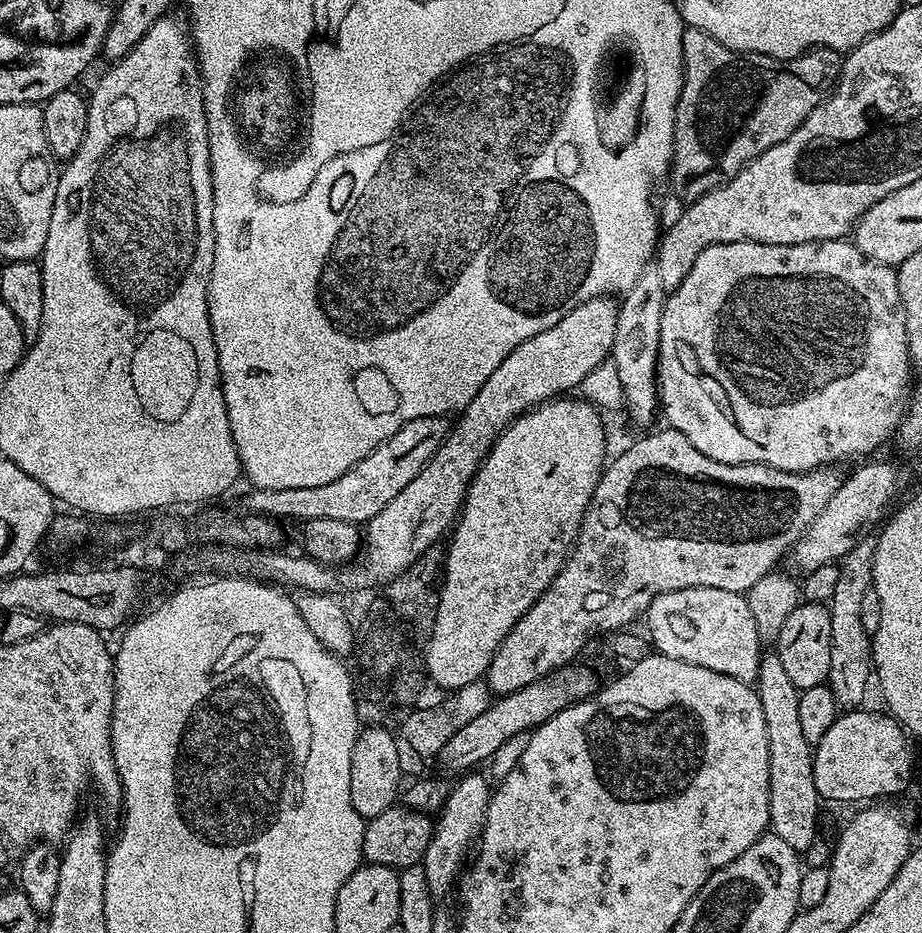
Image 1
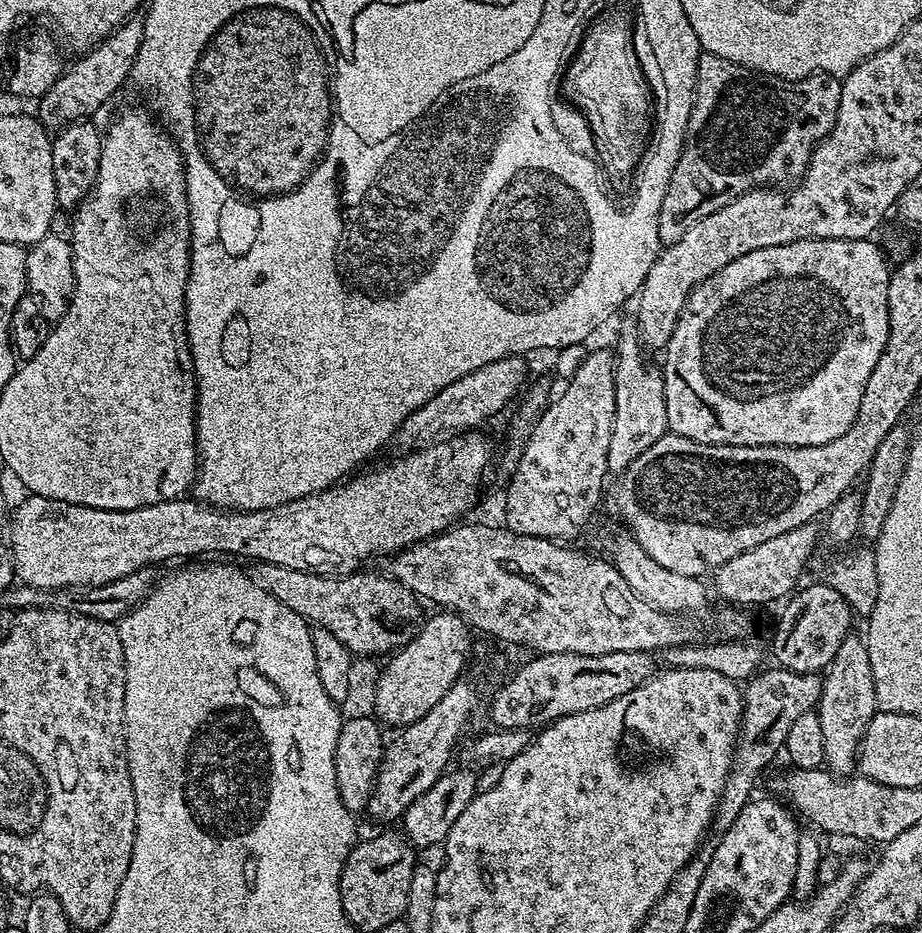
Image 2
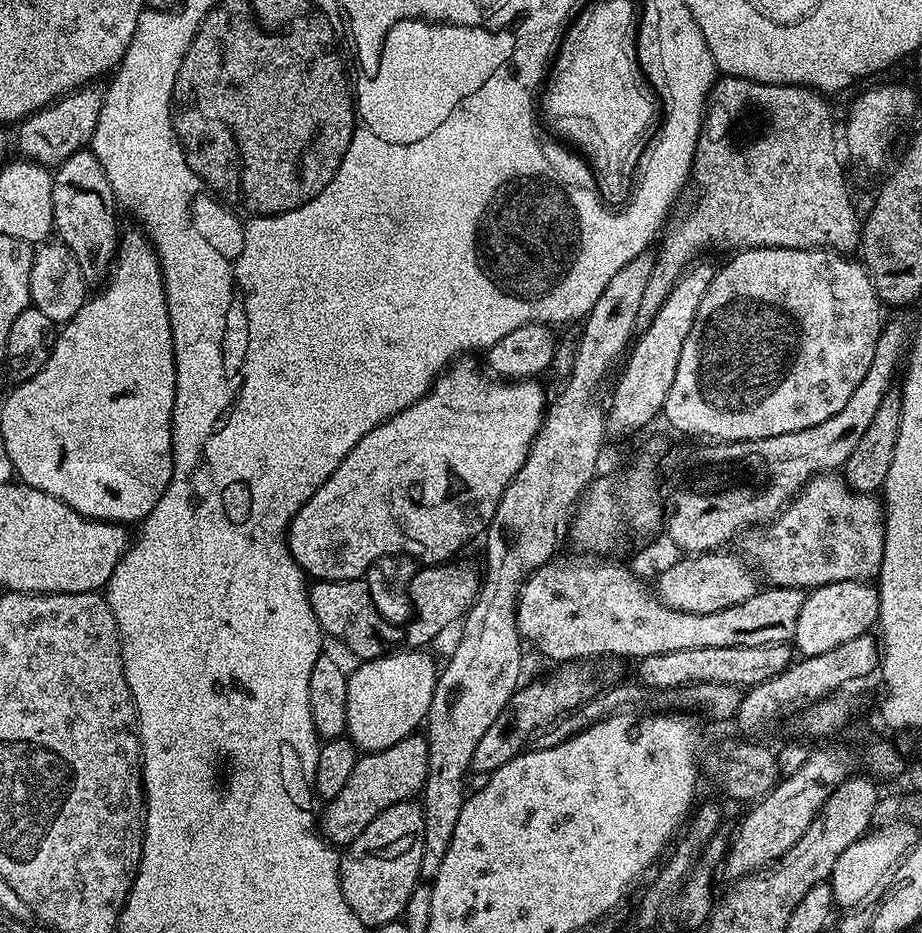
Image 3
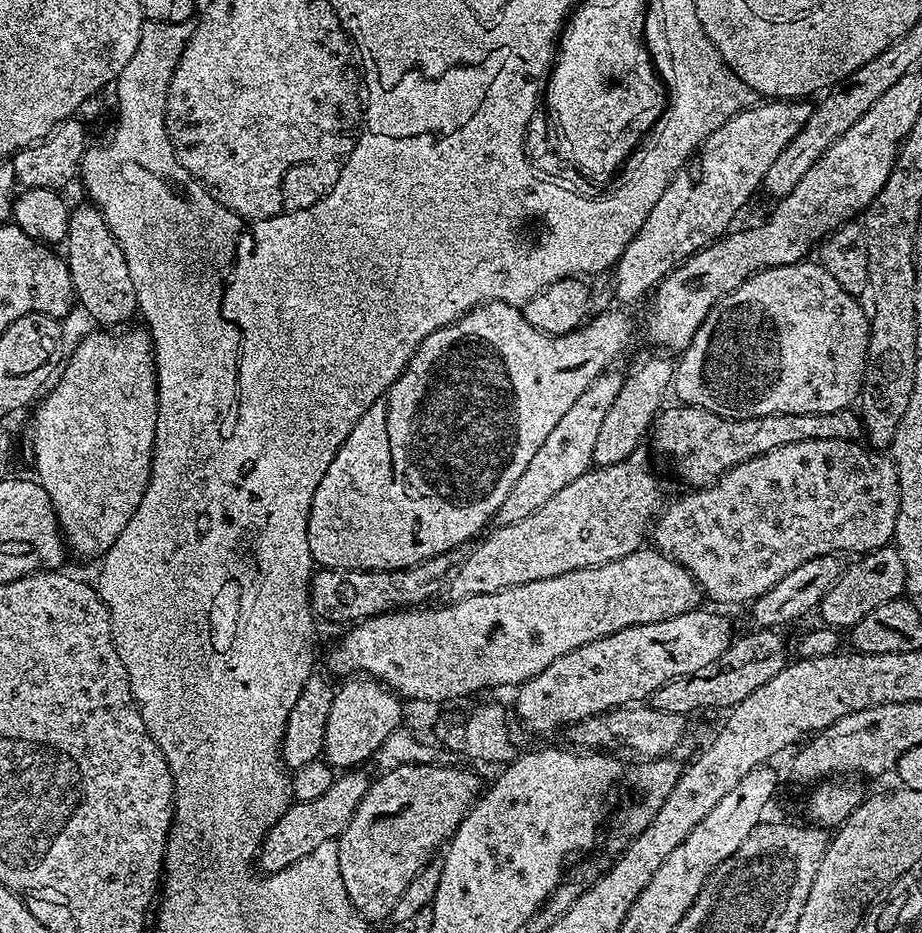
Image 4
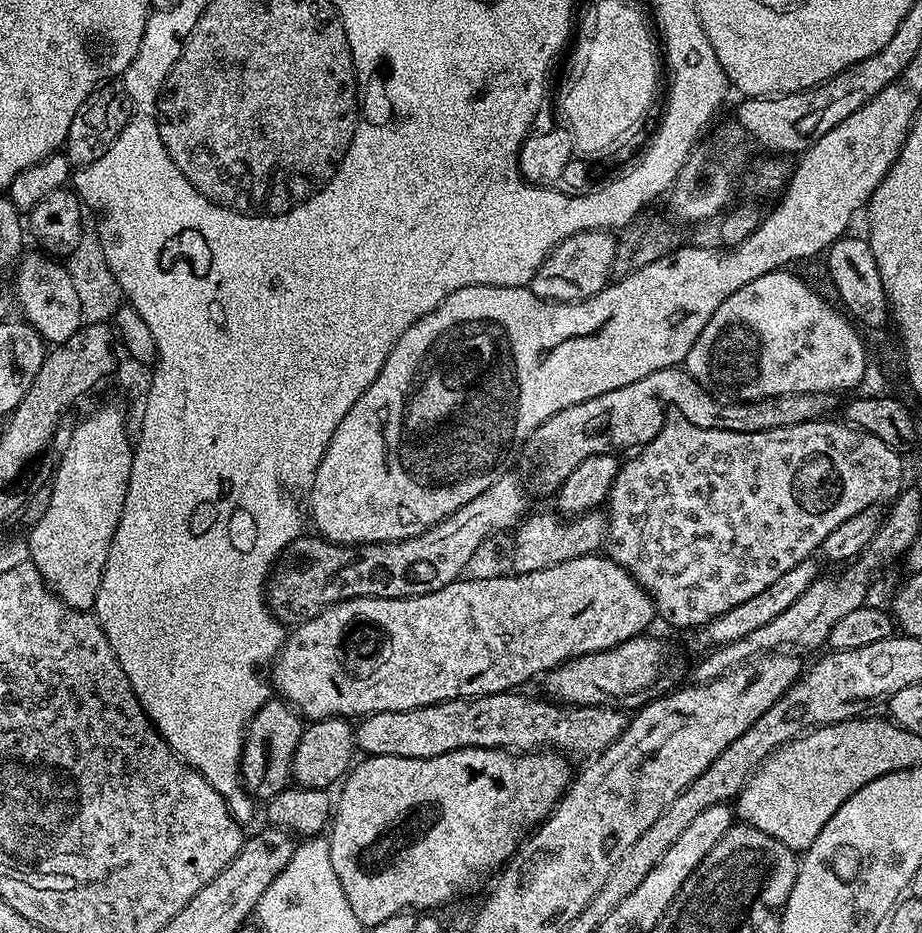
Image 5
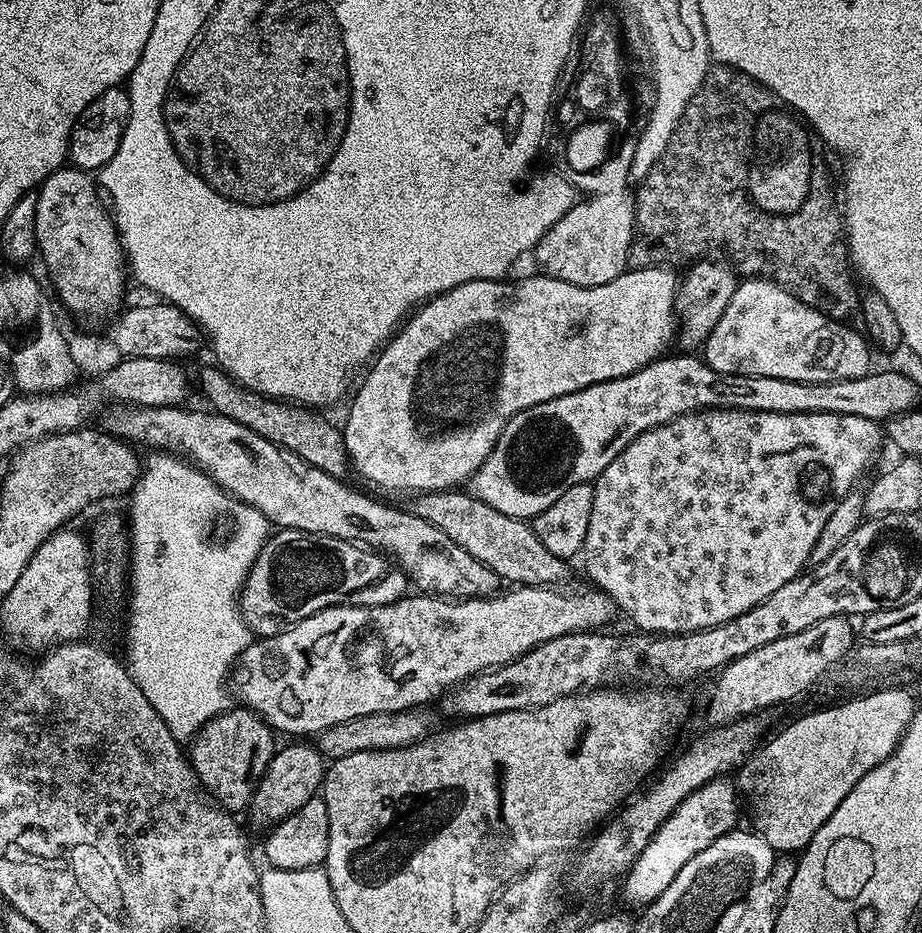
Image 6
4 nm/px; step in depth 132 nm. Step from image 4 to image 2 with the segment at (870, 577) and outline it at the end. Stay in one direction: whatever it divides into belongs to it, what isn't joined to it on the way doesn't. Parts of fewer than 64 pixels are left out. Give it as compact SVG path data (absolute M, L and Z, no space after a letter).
M831 583L812 584L809 588L803 588L783 605L784 613L781 614L780 621L776 624L776 633L772 636L770 656L771 659L772 656L776 659L773 661L779 667L789 668L791 672L820 674L838 654L838 646L842 646L842 642L853 631L854 613L846 598L842 598L842 594L838 594Z

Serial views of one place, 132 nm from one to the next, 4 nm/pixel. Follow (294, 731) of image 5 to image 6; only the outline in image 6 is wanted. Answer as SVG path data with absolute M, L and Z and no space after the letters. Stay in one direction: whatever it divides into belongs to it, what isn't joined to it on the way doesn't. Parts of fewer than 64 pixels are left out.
M243 706L229 707L228 711L222 715L214 717L200 729L198 735L191 741L190 763L192 769L196 771L196 776L200 779L200 784L214 797L221 808L227 812L240 814L240 811L247 809L252 803L252 795L256 793L256 787L260 784L260 779L266 774L273 756L278 747L277 737L274 735L272 725L264 721L264 717L250 708Z

